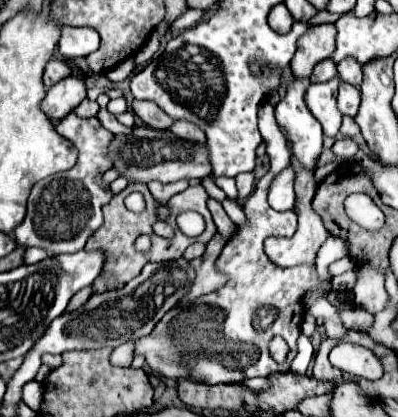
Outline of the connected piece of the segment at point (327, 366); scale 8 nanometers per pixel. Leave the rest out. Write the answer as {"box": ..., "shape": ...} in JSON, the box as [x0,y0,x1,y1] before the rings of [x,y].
{"box":[313,339,347,383],"shape":[[[325,339],[325,341],[321,343],[321,347],[319,347],[317,355],[315,355],[315,367],[313,367],[313,375],[315,375],[317,379],[333,379],[335,383],[345,381],[347,377],[343,377],[343,373],[341,373],[339,369],[331,367],[331,363],[329,363],[327,355],[329,355],[329,347],[327,347],[327,339]]]}

